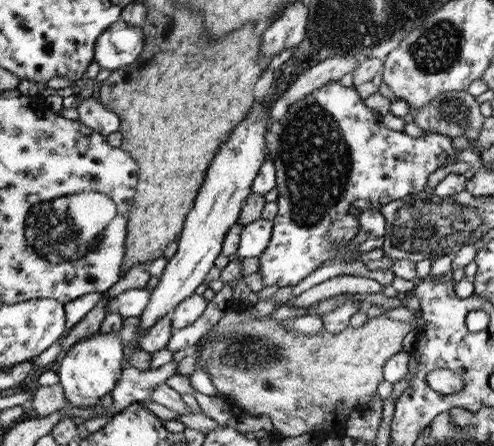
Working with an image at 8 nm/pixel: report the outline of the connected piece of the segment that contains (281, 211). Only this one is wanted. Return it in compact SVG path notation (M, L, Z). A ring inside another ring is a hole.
M332 82L323 88L318 88L318 90L313 91L309 96L306 96L306 98L296 101L297 102L295 104L290 105L288 112L286 112L280 120L272 121L272 125L267 128L266 134L267 148L270 151L269 156L270 159L274 161L274 168L276 169L276 181L279 194L276 199L276 201L278 201L278 212L272 220L274 228L272 228L271 239L266 249L264 249L264 252L259 256L259 271L260 274L262 274L262 282L264 282L264 286L278 286L278 288L284 288L284 286L295 286L298 282L304 280L306 276L312 274L314 270L324 264L349 262L350 259L354 262L354 260L358 260L360 257L365 256L365 254L370 252L370 250L381 248L384 245L384 234L386 234L386 217L384 217L384 214L380 211L382 210L382 206L386 206L386 204L392 202L392 200L402 199L412 194L418 195L419 193L422 193L427 187L428 177L432 172L436 172L438 168L448 166L448 164L450 164L448 161L450 156L454 156L454 158L458 156L458 151L456 151L454 146L452 146L453 138L450 136L425 132L424 135L415 138L409 136L405 131L396 131L386 128L382 118L380 120L380 124L378 124L378 120L376 120L376 112L364 104L364 100L362 100L362 97L360 97L358 92L354 90L354 87L347 87L346 85L340 85L336 82ZM358 199L370 200L370 206L365 210L356 209L352 205L352 202ZM348 214L356 215L356 217L358 217L358 220L360 221L359 235L356 236L356 240L354 240L354 242L346 244L344 248L332 248L331 228L332 226L335 226L336 220Z

